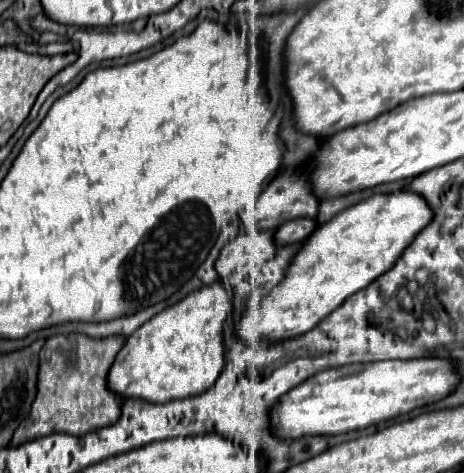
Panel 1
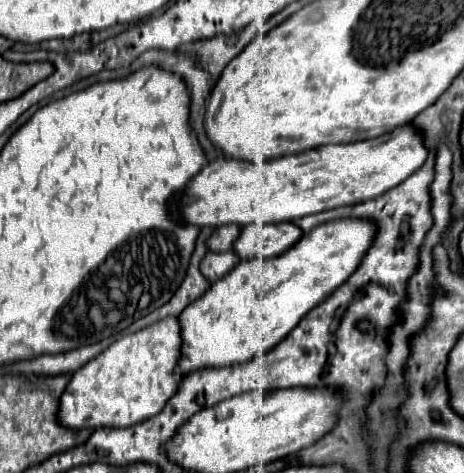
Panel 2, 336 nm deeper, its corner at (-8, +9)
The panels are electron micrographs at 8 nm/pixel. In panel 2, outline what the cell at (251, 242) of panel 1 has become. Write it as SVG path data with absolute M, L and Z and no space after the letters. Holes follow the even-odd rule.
M232 251L226 253L206 253L204 259L200 261L200 273L210 281L222 279L234 265L238 263L238 257Z

